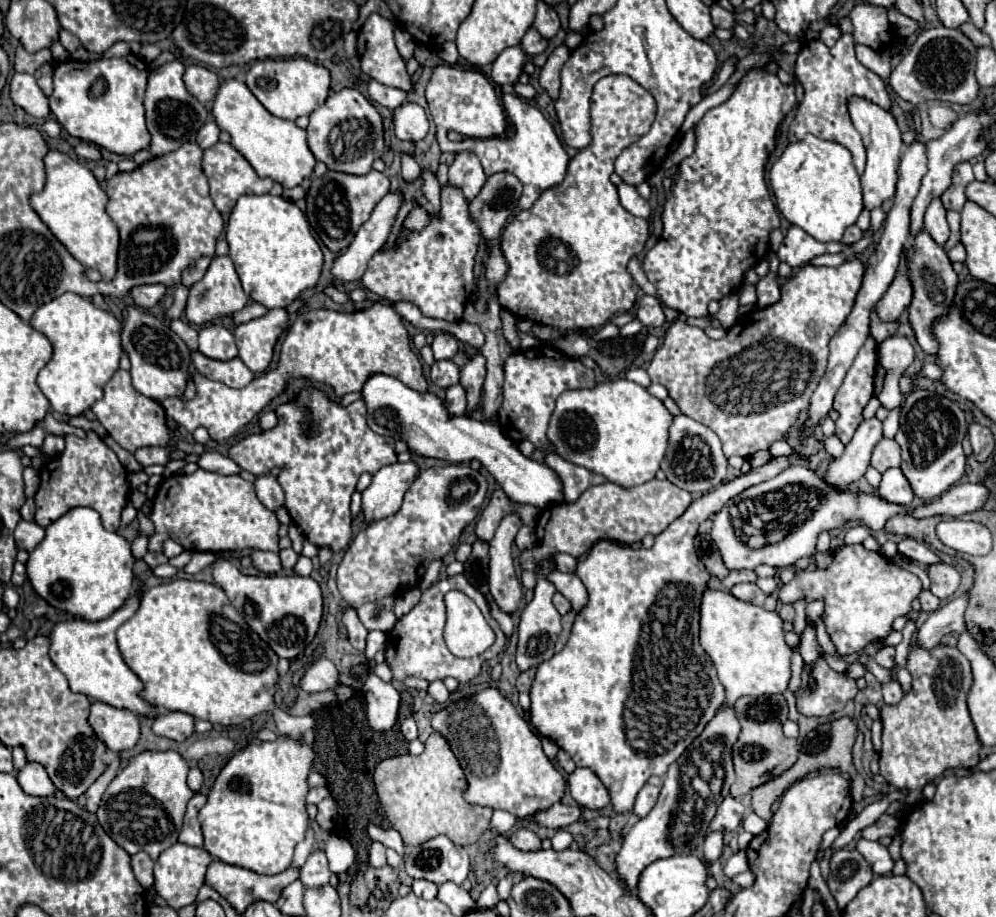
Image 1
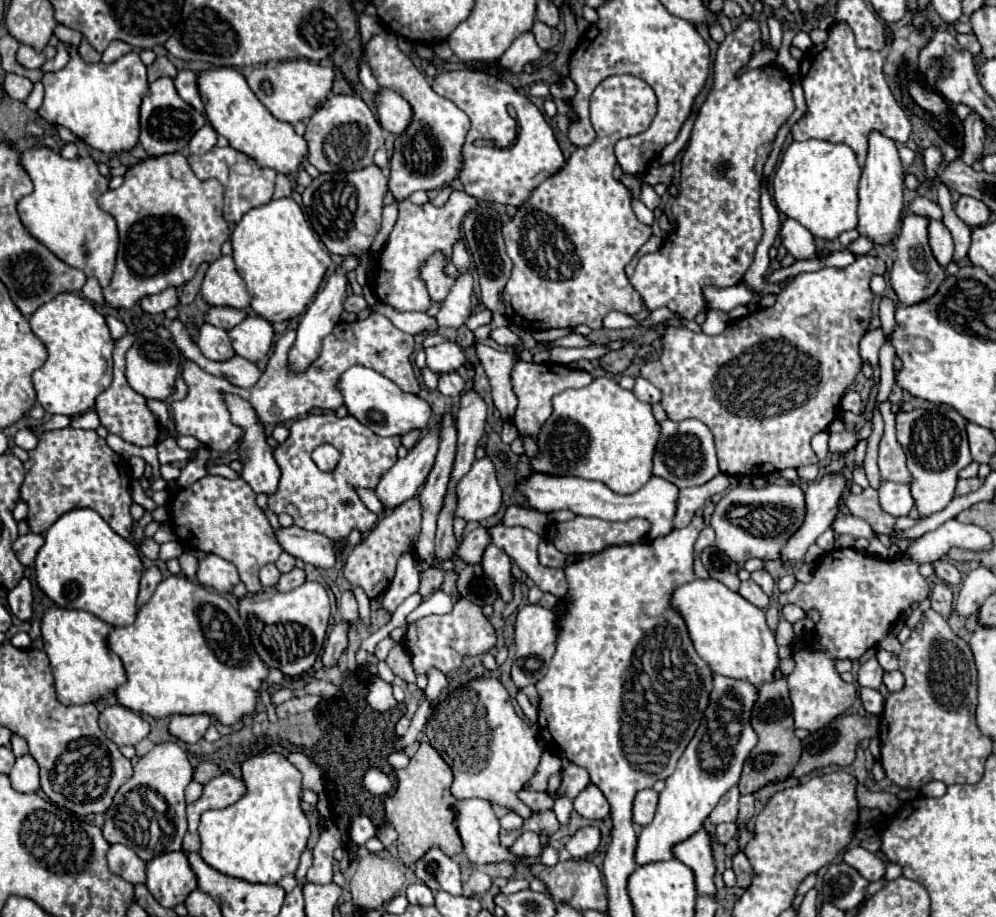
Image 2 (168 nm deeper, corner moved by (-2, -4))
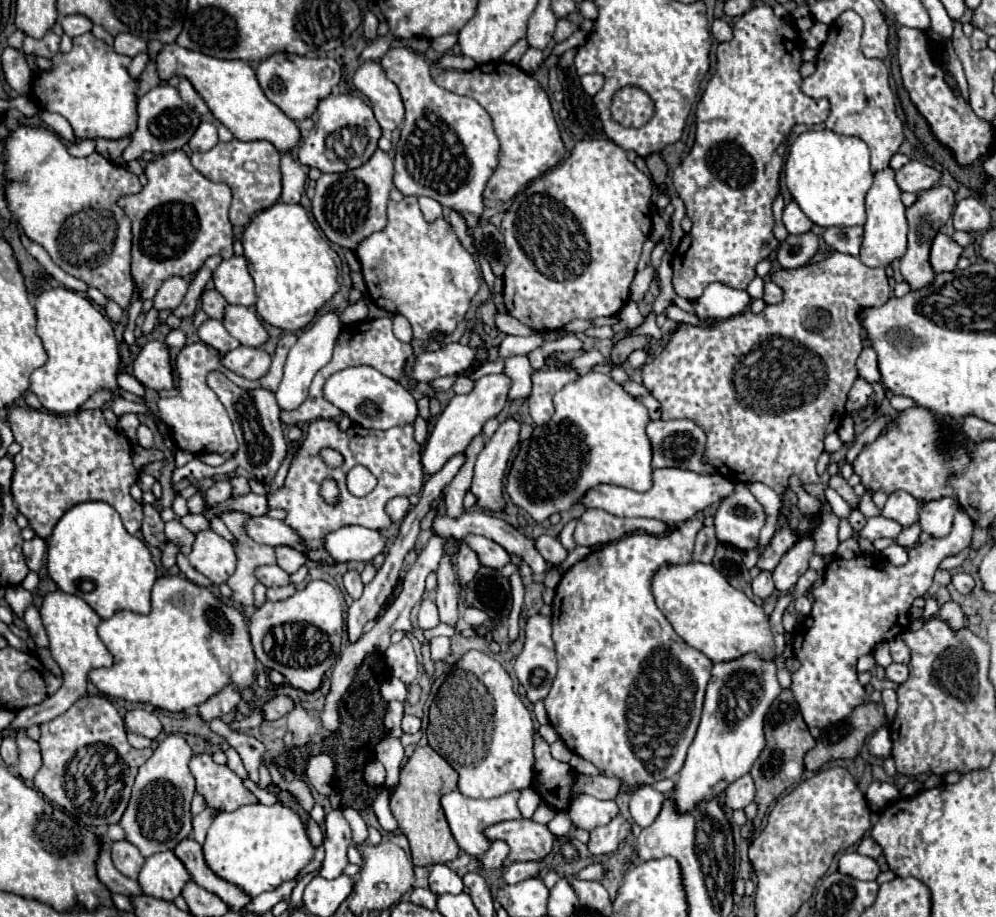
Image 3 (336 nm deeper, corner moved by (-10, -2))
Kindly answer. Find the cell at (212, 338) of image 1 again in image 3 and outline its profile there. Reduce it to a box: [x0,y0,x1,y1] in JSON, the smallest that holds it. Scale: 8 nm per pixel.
[198,319,240,353]

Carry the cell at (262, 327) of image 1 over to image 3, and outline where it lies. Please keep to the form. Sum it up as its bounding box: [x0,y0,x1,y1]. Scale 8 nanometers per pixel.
[222,305,270,347]

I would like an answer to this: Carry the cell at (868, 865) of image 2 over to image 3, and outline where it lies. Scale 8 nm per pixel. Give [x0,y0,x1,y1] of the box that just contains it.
[838,851,880,881]

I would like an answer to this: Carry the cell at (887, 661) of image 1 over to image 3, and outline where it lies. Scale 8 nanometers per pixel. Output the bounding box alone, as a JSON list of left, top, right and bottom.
[890,637,910,665]

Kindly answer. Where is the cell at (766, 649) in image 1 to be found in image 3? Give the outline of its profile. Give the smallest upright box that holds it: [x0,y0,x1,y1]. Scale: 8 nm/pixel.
[652,561,776,663]

